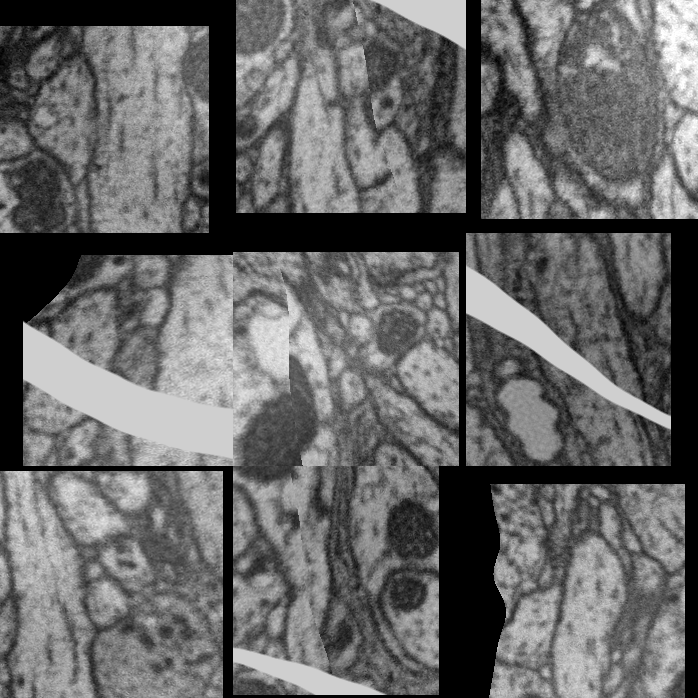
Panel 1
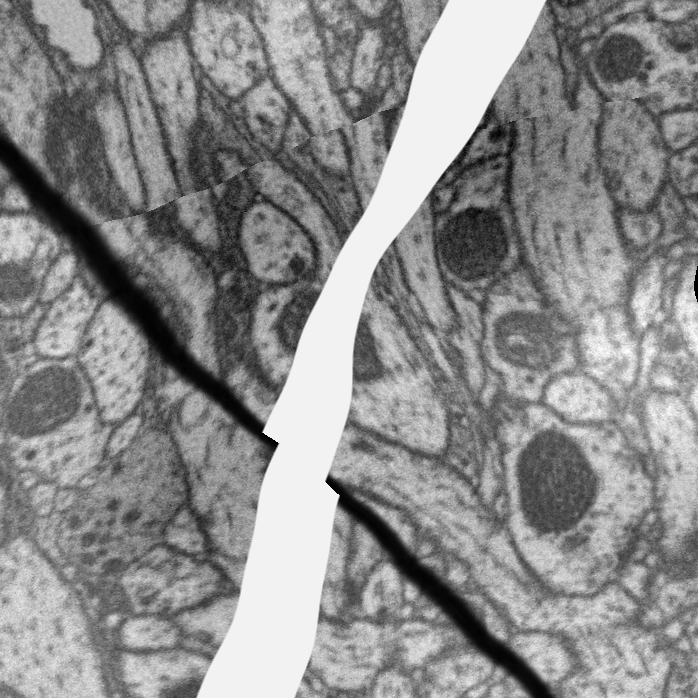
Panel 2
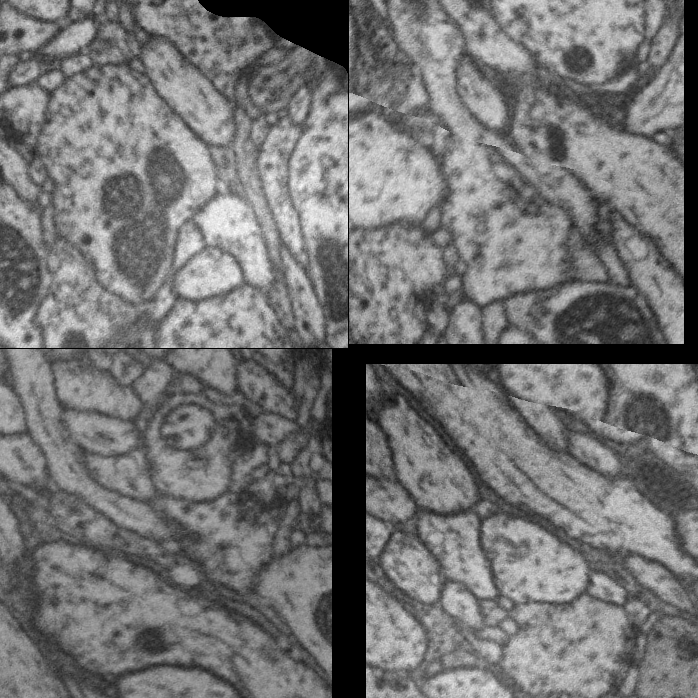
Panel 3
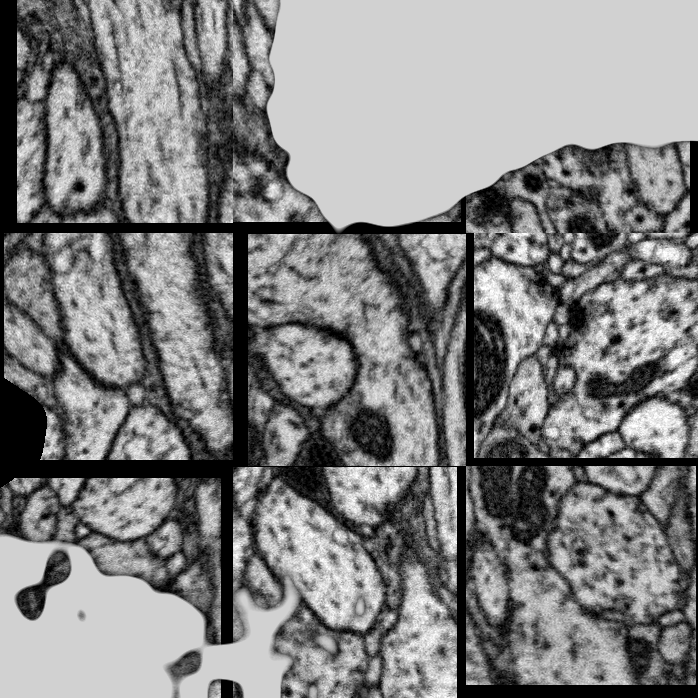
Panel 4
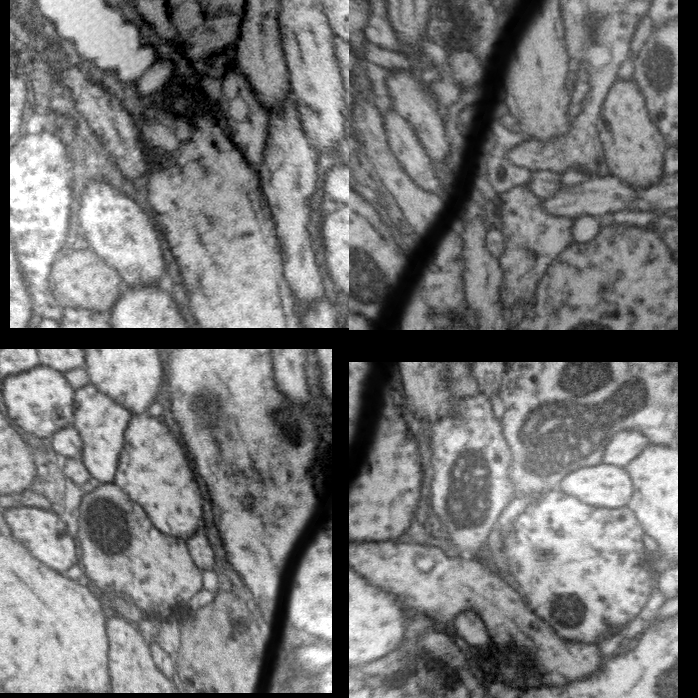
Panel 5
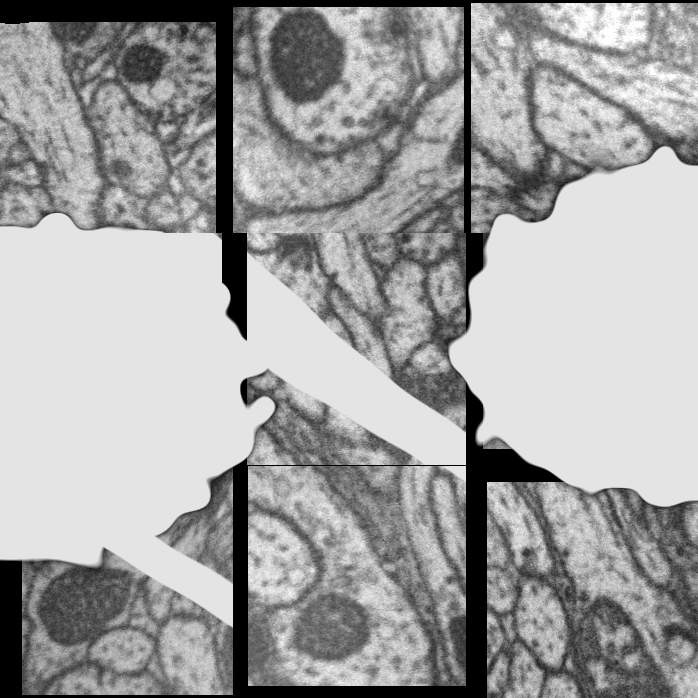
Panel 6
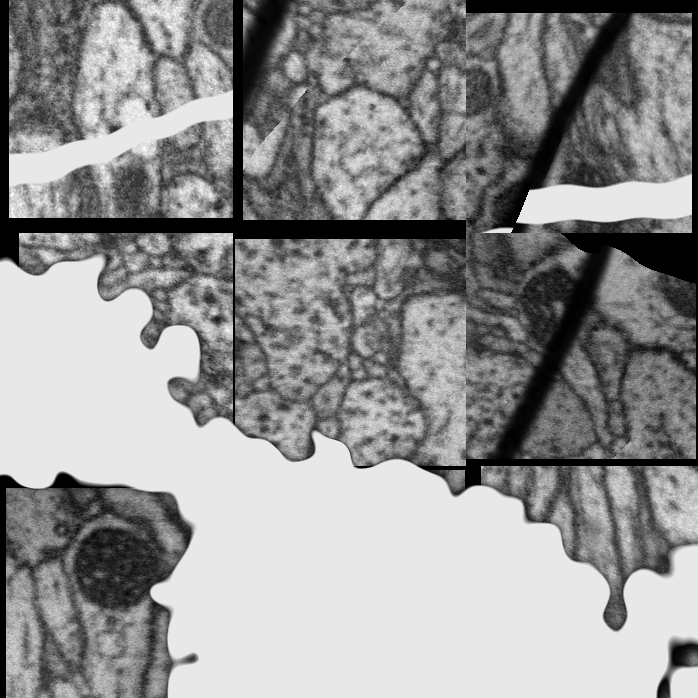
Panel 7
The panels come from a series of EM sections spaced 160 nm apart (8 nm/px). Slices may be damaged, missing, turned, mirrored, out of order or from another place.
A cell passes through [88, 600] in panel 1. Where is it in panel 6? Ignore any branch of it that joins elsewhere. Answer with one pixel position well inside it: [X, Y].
[480, 173]

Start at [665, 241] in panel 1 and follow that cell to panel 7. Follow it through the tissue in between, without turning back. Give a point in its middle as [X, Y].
[212, 79]

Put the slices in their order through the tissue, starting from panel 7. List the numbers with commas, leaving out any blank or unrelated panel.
7, 4, 3, 5, 6, 2, 1

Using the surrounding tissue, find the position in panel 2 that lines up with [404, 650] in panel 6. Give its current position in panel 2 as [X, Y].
[406, 376]

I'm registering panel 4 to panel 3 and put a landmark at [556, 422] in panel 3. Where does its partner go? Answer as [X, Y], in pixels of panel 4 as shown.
[267, 371]

